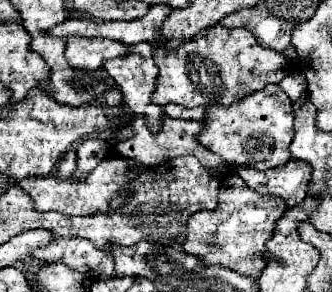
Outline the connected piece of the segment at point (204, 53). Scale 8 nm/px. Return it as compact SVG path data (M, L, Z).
M215 25L203 37L183 43L179 51L167 53L161 51L161 47L155 47L153 57L161 71L153 93L153 103L157 105L177 103L183 107L229 107L231 103L243 101L247 95L261 91L269 83L279 85L289 71L287 59L273 49L261 47L253 33L247 29L227 29L223 25Z

